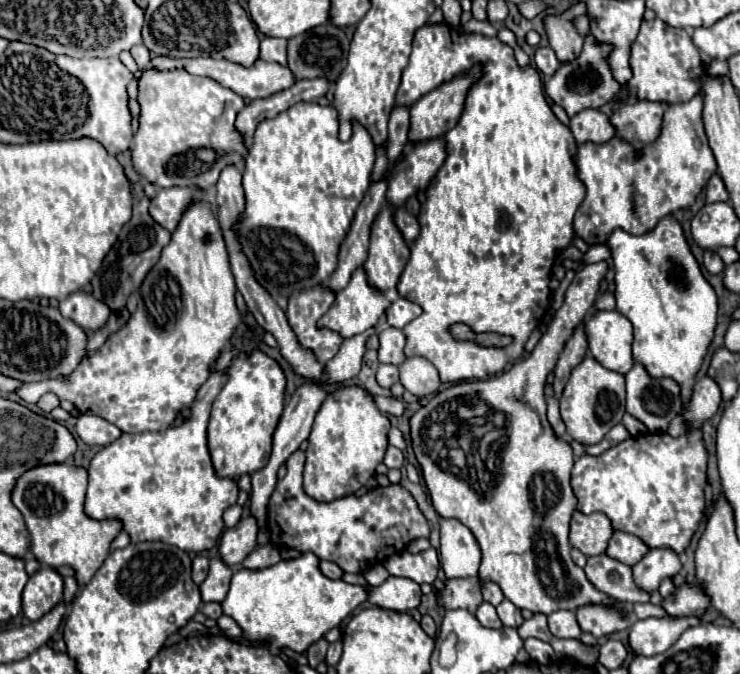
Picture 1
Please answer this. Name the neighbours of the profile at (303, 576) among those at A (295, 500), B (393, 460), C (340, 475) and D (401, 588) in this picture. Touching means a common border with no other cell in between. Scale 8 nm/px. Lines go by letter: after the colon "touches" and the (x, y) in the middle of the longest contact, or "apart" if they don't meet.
A: touches (312, 553)
B: apart
C: apart
D: touches (357, 585)

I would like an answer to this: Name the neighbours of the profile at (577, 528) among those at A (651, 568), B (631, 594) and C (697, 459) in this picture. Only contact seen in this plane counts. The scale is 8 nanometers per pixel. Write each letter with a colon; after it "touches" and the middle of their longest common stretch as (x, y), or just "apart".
A: apart
B: touches (596, 555)
C: touches (598, 511)

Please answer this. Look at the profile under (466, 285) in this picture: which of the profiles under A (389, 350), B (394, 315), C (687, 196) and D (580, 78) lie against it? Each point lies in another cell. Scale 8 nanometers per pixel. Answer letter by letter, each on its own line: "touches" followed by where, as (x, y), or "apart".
A: touches (405, 342)
B: touches (414, 303)
C: touches (584, 187)
D: touches (545, 91)

